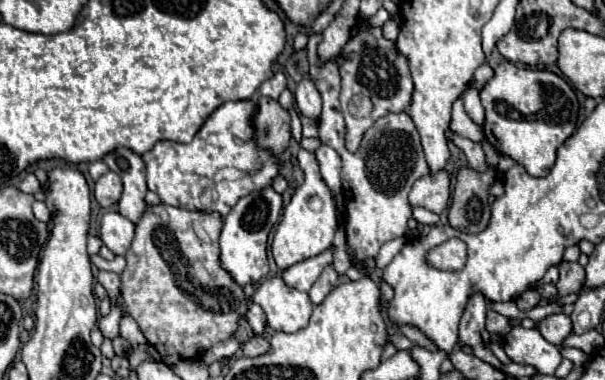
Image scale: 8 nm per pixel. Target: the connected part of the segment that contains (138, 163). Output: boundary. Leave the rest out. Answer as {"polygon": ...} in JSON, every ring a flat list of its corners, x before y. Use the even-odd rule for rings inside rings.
{"polygon":[[118,148,110,152,108,156,104,156,104,162,108,164,112,172,116,172,122,178,124,190,118,202,118,212,136,224,146,212,144,196,148,192,146,168,144,168,142,158,128,148]]}

